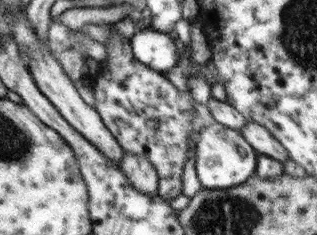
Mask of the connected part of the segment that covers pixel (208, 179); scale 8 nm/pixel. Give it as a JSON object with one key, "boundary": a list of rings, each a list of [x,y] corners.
{"boundary":[[[217,121],[202,128],[195,139],[196,173],[205,189],[228,189],[239,186],[256,172],[257,154],[240,131],[227,128]]]}

